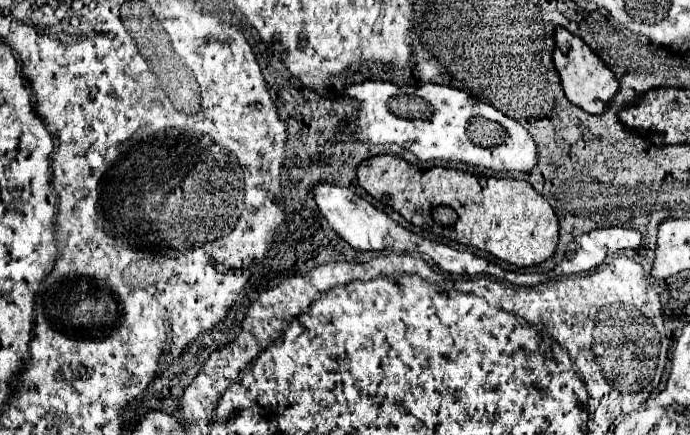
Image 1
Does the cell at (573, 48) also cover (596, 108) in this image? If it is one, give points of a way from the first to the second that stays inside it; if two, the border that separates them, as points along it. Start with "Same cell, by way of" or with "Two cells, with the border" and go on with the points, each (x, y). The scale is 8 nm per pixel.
Same cell, by way of (591, 106)

